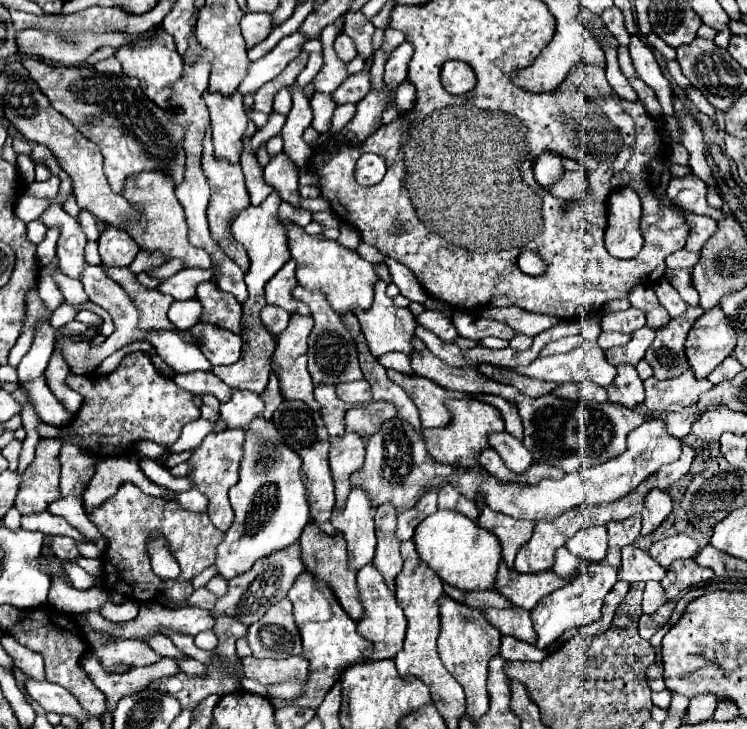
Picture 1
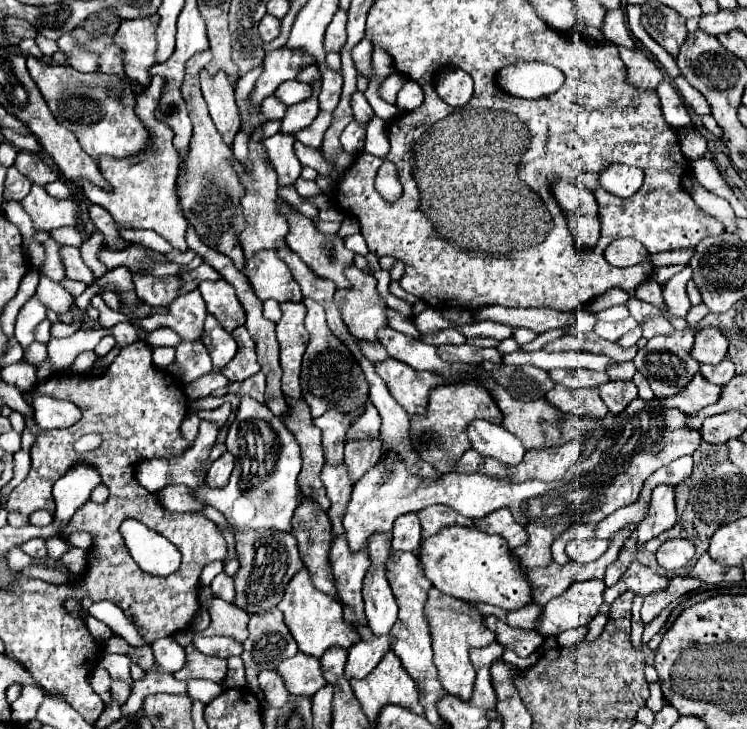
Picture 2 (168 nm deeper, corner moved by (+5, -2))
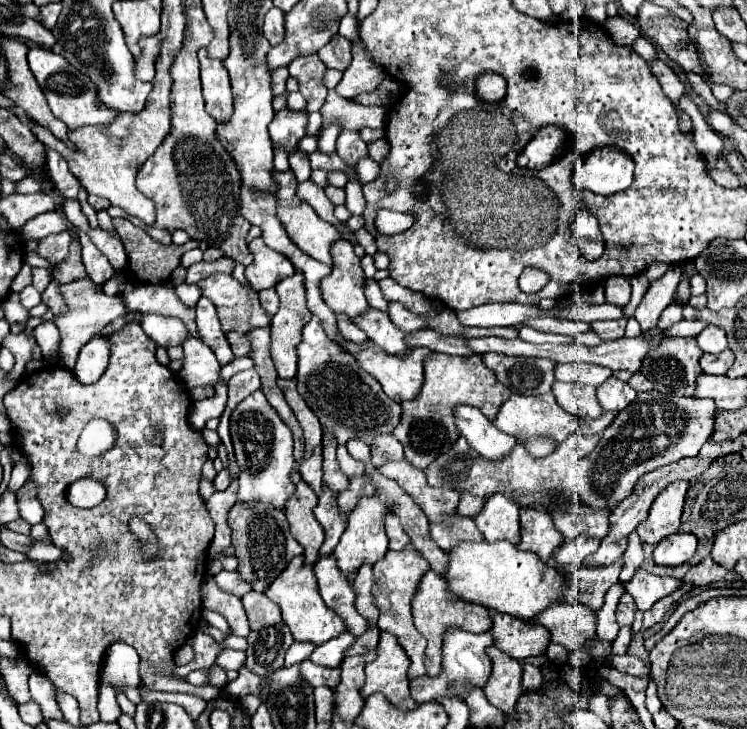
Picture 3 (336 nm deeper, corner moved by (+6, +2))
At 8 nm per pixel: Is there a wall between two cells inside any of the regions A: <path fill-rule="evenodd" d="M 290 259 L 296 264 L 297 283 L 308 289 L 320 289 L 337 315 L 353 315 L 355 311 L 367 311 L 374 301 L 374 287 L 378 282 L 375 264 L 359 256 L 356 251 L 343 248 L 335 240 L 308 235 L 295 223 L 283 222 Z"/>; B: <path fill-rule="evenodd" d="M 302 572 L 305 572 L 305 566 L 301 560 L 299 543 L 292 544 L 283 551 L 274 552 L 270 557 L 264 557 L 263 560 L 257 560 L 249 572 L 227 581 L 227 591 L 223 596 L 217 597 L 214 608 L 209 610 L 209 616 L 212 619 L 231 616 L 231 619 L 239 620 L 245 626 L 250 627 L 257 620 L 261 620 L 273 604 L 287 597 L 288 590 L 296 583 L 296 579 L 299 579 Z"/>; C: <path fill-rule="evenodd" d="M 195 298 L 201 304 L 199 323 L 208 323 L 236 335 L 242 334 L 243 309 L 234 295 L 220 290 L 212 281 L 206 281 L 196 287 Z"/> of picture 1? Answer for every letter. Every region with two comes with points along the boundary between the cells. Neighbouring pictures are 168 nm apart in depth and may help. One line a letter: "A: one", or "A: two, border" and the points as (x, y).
A: one
B: one
C: one

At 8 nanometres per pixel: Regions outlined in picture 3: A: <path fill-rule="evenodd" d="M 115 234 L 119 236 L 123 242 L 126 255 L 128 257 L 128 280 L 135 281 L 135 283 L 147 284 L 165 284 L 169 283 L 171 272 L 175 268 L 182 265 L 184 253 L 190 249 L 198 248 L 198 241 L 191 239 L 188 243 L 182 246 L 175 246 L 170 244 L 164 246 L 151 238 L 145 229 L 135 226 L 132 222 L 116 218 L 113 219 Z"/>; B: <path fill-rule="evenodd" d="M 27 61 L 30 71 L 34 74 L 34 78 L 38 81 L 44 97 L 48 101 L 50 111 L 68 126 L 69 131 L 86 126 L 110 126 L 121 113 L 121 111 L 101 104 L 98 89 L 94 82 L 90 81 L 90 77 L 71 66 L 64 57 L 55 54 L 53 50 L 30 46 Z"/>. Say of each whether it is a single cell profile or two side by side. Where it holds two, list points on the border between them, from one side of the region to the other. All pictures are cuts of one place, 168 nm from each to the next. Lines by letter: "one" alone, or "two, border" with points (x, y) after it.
A: one
B: one

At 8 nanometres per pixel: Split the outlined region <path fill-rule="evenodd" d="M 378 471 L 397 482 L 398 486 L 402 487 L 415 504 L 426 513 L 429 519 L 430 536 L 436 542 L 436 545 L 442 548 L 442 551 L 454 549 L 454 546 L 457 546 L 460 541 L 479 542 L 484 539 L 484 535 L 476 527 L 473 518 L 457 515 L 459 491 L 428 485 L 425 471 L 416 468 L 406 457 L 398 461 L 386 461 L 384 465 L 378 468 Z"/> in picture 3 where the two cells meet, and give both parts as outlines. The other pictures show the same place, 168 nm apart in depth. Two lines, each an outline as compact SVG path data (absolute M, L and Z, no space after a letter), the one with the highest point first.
M406 457L398 461L386 461L378 471L397 482L422 508L429 521L441 521L443 515L457 515L459 491L428 485L425 471L416 468Z
M443 515L441 521L429 521L429 531L442 551L454 549L460 541L479 542L484 539L473 518L466 516Z

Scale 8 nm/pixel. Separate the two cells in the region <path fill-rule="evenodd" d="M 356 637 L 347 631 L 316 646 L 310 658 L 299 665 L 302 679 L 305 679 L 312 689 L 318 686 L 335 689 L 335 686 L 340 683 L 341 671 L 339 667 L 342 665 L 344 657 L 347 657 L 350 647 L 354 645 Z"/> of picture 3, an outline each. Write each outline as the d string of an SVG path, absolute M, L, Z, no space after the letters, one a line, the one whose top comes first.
M348 631L343 632L340 636L316 646L309 659L317 666L338 668L344 657L347 657L350 647L354 645L356 637Z
M310 659L301 662L299 672L302 675L302 679L305 679L305 682L308 682L312 689L318 686L335 689L335 686L340 683L341 671L339 667L333 669L317 666Z

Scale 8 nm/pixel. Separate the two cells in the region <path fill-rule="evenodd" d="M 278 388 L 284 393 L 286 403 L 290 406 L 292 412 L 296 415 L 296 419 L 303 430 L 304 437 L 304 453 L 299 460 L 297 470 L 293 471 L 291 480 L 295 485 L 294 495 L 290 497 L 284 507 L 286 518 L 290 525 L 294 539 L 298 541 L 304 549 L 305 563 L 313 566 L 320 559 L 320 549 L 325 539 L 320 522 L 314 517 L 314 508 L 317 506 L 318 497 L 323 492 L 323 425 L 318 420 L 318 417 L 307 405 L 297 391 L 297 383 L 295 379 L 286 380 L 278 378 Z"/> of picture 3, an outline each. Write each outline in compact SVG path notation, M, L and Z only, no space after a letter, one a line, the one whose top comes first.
M278 378L277 385L303 430L304 453L297 470L316 497L320 497L323 492L323 425L298 394L295 379Z
M298 470L293 471L291 480L295 485L294 495L284 507L286 518L294 539L304 549L305 563L313 566L320 559L320 549L325 539L320 522L314 517L318 497L312 488L302 480Z

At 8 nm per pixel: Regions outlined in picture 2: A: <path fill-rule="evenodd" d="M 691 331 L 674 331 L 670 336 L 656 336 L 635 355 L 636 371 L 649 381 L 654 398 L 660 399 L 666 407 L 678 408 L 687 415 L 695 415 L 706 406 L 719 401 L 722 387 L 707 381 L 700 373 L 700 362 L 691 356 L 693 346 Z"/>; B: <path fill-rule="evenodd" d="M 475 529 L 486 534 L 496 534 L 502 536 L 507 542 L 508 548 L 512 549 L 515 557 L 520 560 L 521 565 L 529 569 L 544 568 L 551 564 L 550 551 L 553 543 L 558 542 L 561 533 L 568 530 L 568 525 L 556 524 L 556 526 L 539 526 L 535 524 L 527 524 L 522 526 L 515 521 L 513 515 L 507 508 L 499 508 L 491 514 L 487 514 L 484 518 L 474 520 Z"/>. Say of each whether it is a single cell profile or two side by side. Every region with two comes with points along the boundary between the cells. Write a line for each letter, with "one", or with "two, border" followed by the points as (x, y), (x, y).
A: two, border (699, 373), (681, 391), (661, 400)
B: two, border (524, 527), (527, 539), (512, 549)

